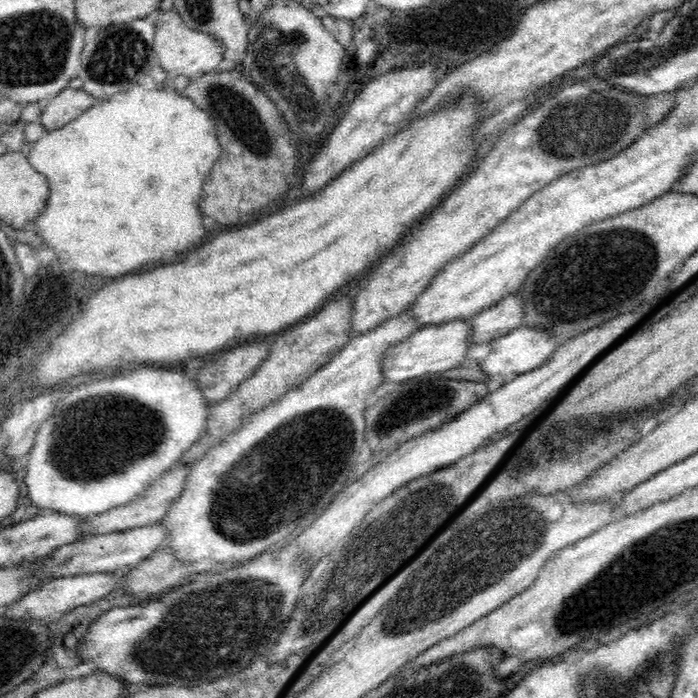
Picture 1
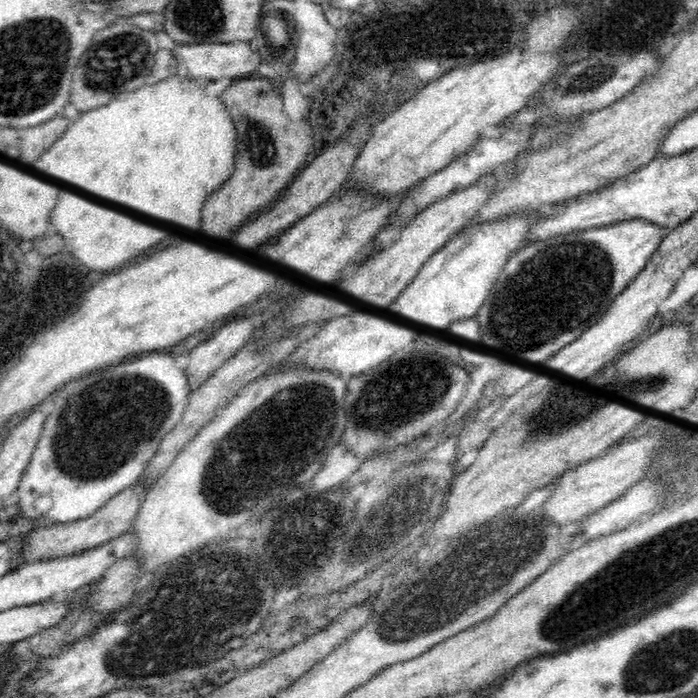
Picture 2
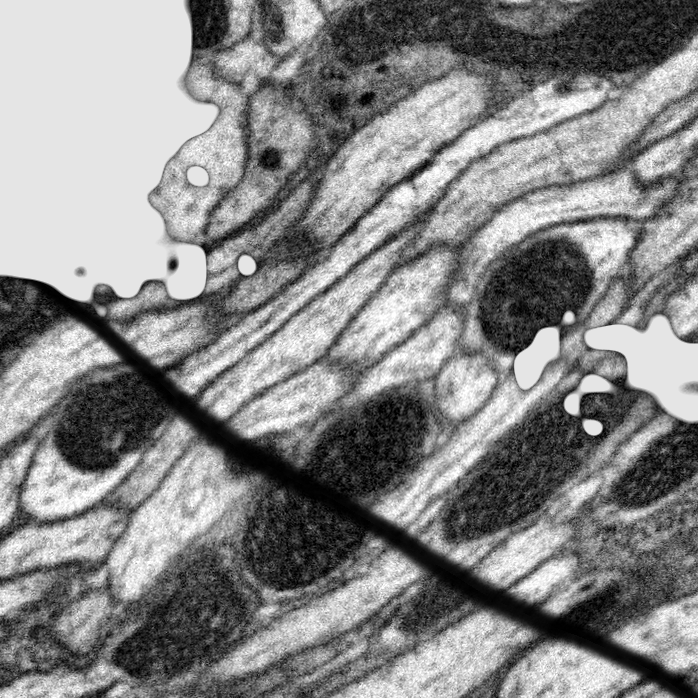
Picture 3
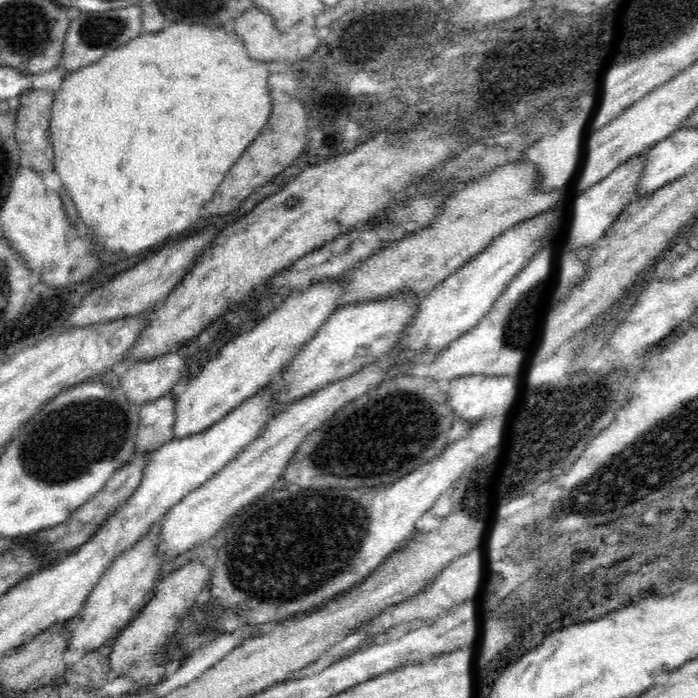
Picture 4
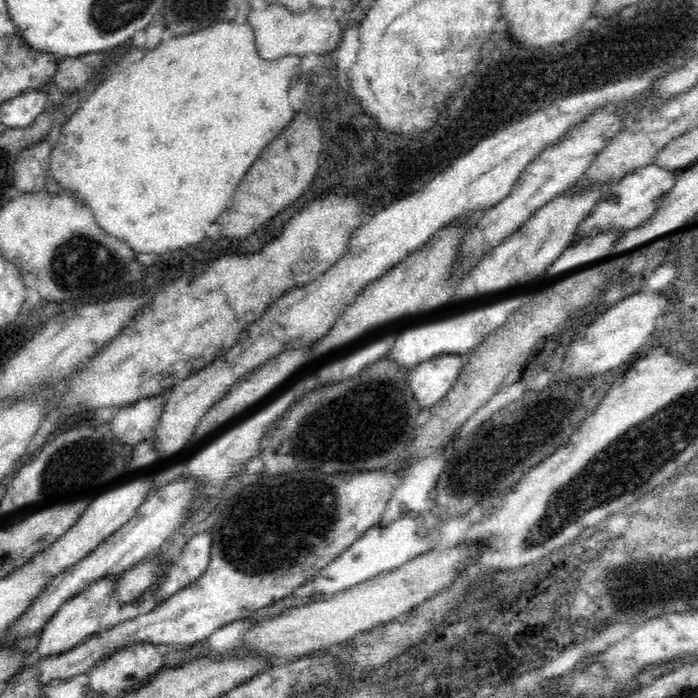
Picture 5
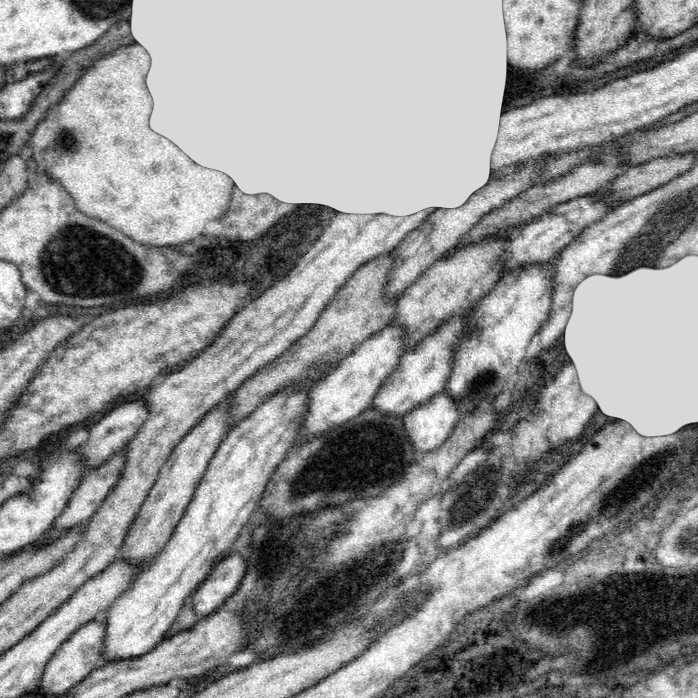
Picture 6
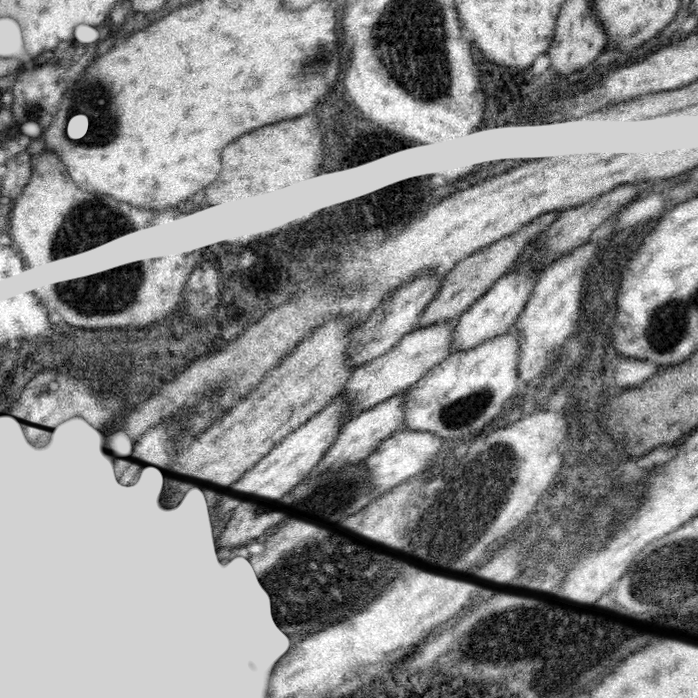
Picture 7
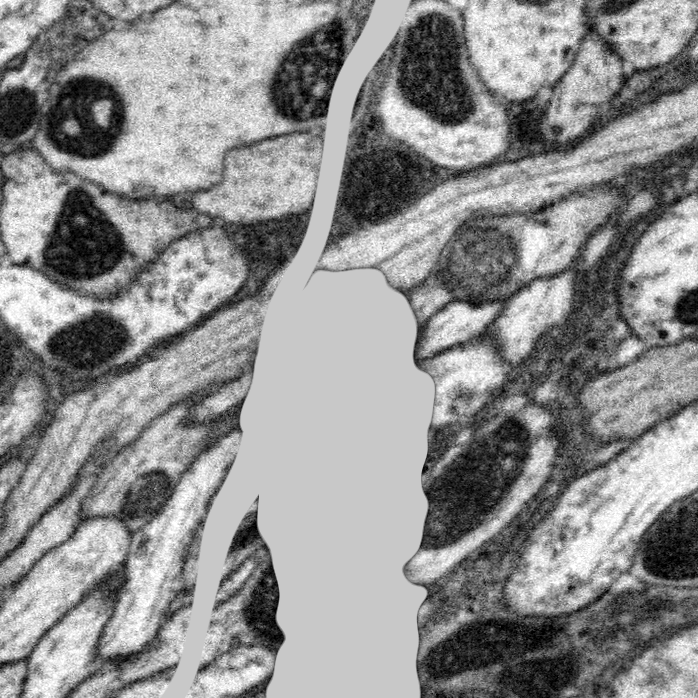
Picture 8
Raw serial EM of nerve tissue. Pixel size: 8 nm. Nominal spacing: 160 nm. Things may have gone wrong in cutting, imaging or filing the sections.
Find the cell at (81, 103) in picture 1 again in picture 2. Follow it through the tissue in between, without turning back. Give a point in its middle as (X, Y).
(34, 142)

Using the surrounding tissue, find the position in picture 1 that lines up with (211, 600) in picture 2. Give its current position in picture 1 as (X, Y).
(217, 625)

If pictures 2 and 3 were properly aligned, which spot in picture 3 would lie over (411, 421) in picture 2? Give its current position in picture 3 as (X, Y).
(389, 469)

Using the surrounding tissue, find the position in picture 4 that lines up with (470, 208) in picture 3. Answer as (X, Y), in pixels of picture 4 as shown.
(490, 224)

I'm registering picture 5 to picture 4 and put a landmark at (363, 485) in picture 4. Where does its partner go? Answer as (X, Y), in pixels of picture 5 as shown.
(351, 464)

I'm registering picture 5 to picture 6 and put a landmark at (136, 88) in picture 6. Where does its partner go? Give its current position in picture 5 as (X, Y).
(143, 93)

